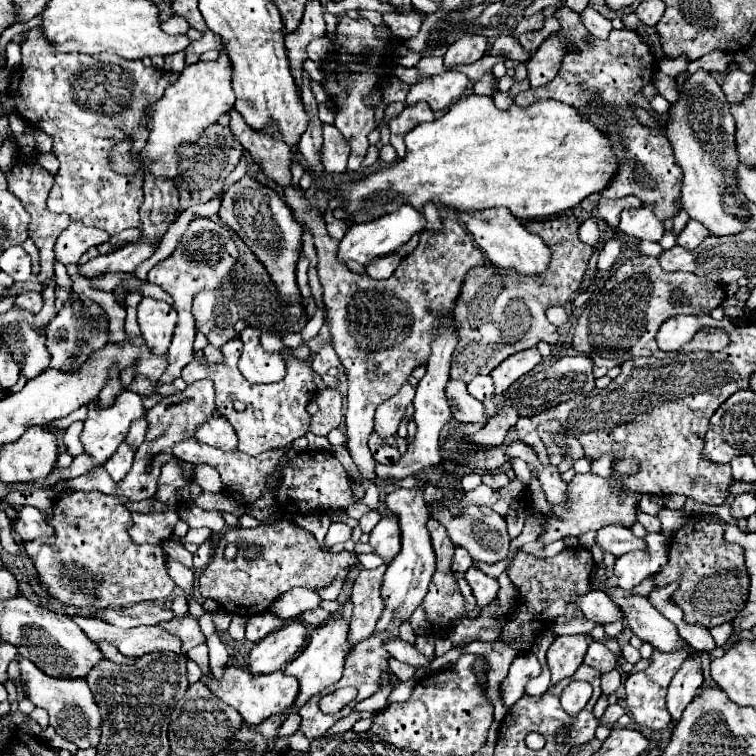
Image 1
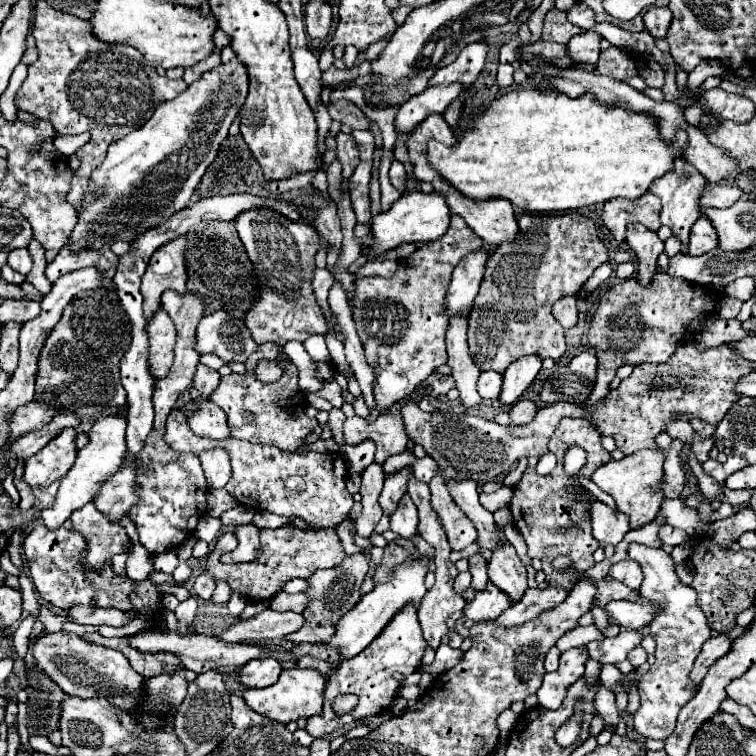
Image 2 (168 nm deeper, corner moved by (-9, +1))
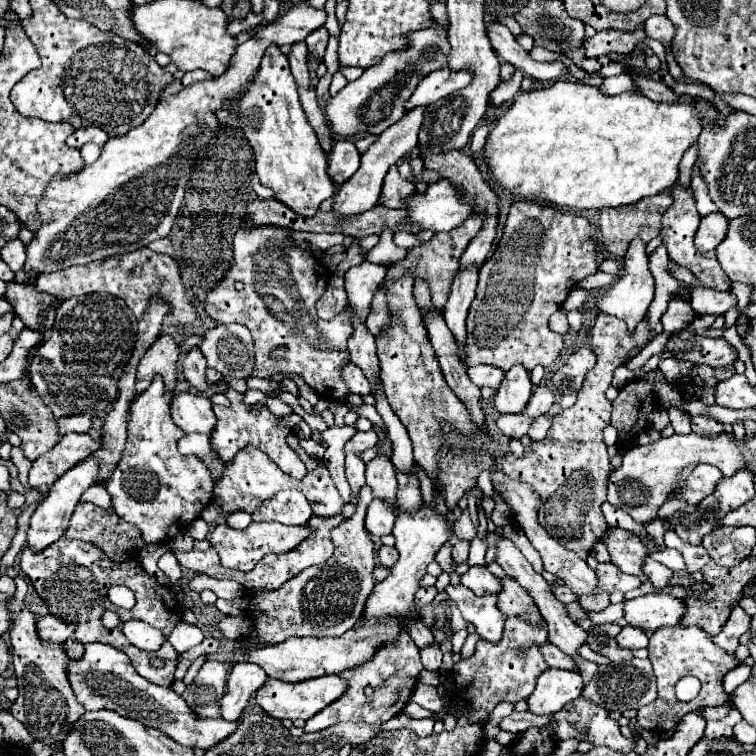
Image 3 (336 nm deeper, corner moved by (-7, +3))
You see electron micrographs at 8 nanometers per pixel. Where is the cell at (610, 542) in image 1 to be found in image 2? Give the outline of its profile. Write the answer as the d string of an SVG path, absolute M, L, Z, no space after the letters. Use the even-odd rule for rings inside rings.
M632 542L628 548L628 556L636 558L644 572L644 582L638 592L658 606L658 612L648 626L650 636L656 640L656 662L638 684L642 702L640 710L634 714L634 728L646 738L664 740L674 730L678 712L696 692L696 688L688 684L688 672L692 670L692 664L700 654L702 644L712 636L712 630L706 624L704 612L696 604L694 588L680 584L668 552L664 552L662 548Z

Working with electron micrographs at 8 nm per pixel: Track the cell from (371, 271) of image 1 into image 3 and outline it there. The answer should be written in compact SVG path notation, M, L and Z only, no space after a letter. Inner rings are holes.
M362 262L358 266L352 266L346 276L346 294L348 294L348 304L356 312L360 320L366 320L366 316L372 310L372 298L380 284L386 278L386 268L382 264L372 264L372 262Z

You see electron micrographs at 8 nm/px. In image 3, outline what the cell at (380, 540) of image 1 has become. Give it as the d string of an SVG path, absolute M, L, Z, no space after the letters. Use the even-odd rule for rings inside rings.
M414 464L410 472L396 470L396 478L398 478L398 512L406 510L406 512L414 514L414 510L418 510L418 504L422 504L420 478L418 478L416 468L418 468L418 464Z

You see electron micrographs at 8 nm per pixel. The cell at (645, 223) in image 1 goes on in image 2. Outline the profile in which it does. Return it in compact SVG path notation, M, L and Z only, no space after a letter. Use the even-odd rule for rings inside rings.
M640 222L628 224L626 232L626 242L634 250L636 260L638 260L638 278L640 284L648 284L656 272L656 258L664 250L664 242L658 238L654 230L648 230Z

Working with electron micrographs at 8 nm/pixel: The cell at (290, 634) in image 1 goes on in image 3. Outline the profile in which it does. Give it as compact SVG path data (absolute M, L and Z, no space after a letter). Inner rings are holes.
M236 664L230 672L228 690L220 702L220 716L224 720L238 720L250 702L250 696L268 680L258 664Z

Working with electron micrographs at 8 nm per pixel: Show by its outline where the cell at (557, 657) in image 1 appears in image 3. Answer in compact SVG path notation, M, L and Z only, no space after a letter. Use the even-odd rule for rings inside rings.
M550 668L538 676L536 690L528 696L528 710L532 714L554 714L582 692L582 676L570 670Z

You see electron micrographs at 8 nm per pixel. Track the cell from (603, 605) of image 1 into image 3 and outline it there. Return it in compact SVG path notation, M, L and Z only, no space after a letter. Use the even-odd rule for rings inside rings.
M666 592L646 594L624 604L624 620L644 632L654 632L662 626L676 626L686 612L684 600Z

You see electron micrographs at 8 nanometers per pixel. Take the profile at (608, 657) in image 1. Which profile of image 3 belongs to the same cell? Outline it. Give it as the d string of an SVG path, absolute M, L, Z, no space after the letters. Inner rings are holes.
M624 626L622 632L618 634L618 646L628 648L628 650L636 650L636 648L646 648L648 646L648 636L644 634L644 630L634 628L634 626Z

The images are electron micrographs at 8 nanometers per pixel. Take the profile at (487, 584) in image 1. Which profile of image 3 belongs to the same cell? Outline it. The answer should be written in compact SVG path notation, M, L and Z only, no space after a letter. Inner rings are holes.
M448 584L448 596L458 606L462 616L474 624L480 638L498 644L498 638L502 638L506 616L502 616L502 612L498 610L498 598L494 594L478 598L472 590L466 590L466 586L462 584Z

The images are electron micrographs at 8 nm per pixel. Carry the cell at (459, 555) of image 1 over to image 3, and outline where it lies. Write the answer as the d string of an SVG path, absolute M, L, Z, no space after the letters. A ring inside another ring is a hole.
M472 566L462 576L462 584L468 586L476 596L498 594L502 590L502 580L496 578L486 566Z

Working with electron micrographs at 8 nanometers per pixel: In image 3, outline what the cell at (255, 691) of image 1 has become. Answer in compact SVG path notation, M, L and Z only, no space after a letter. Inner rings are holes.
M334 676L334 678L310 678L306 682L296 682L296 684L288 684L288 682L282 682L282 680L274 680L274 678L268 678L264 682L264 686L256 692L256 702L258 706L282 720L282 718L288 718L288 720L296 720L296 718L302 718L302 720L308 720L312 718L314 714L318 714L320 710L324 710L328 704L336 702L348 688L348 682L340 676Z

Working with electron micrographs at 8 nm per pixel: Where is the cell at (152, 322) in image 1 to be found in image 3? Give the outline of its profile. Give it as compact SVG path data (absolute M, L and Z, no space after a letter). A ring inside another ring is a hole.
M158 336L158 342L150 346L150 350L142 356L142 362L138 364L138 372L136 372L138 376L136 376L136 386L134 386L136 396L142 394L150 386L154 376L162 376L166 390L174 392L176 382L178 382L178 376L176 376L178 356L180 356L178 344L170 336Z

